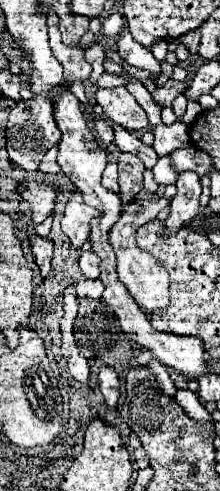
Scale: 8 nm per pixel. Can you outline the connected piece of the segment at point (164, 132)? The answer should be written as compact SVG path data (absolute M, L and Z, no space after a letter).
M176 120L172 126L160 124L158 128L154 128L154 152L158 156L168 156L178 148L186 148L190 144L190 134L188 134L188 126L182 120Z

